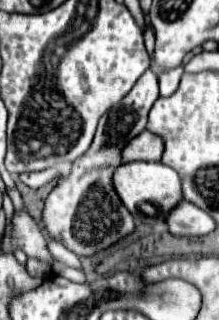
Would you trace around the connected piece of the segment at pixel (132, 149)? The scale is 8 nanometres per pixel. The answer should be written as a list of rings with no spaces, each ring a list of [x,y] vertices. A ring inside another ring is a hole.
[[[142,131],[142,135],[130,139],[122,149],[122,163],[130,161],[160,161],[164,151],[162,139],[150,131]]]

